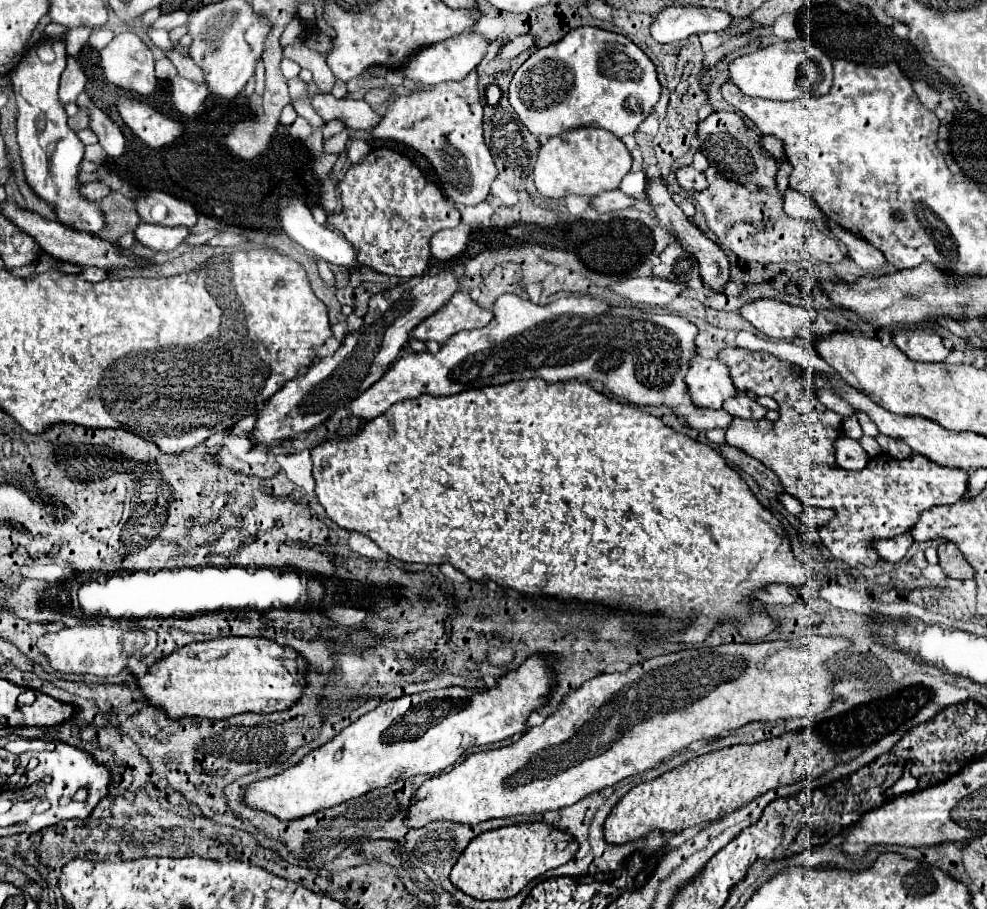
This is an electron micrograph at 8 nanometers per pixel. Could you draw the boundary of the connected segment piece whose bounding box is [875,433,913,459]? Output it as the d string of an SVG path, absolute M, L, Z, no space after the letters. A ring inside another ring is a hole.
M877 435L875 437L877 439L877 443L881 445L881 449L885 451L885 453L889 453L889 455L893 455L895 459L905 459L905 457L909 457L913 451L909 449L909 445L905 445L901 439L893 439L893 437L887 437L887 435Z

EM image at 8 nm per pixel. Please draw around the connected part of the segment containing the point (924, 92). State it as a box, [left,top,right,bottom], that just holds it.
[913,81,939,111]

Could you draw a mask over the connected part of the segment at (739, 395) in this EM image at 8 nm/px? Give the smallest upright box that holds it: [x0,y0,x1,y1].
[723,391,767,419]

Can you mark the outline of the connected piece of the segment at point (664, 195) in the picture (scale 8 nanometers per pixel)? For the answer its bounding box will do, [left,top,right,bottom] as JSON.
[647,179,729,291]

